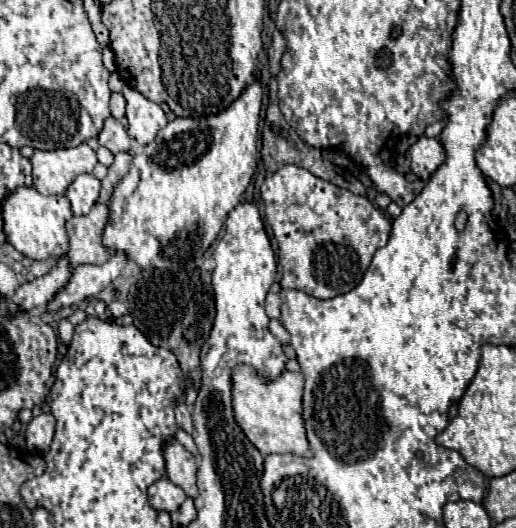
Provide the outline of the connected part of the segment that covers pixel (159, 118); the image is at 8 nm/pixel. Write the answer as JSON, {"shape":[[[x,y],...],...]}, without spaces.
{"shape":[[[124,85],[122,95],[126,99],[126,119],[128,119],[128,135],[136,139],[140,145],[154,141],[156,133],[168,123],[164,111],[158,103],[146,99],[136,89]]]}

